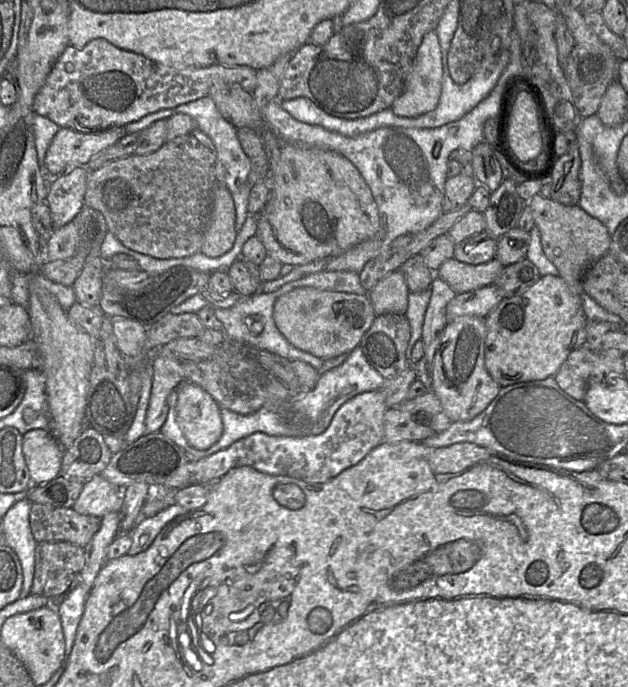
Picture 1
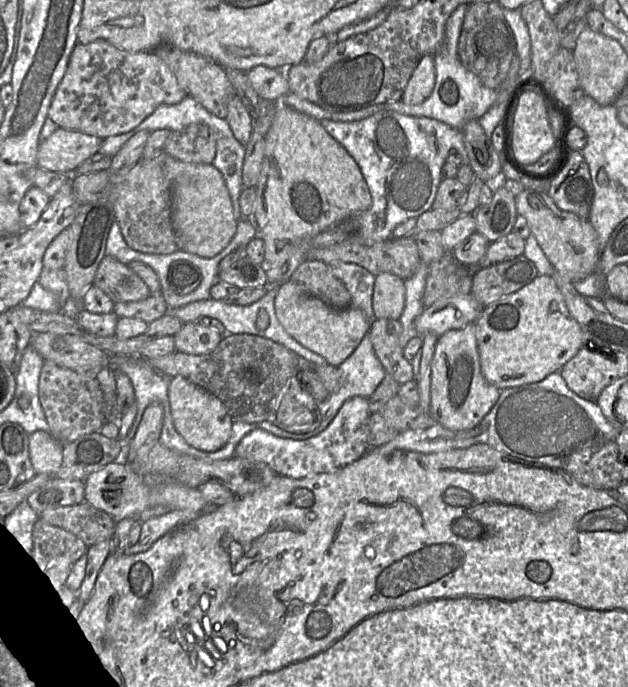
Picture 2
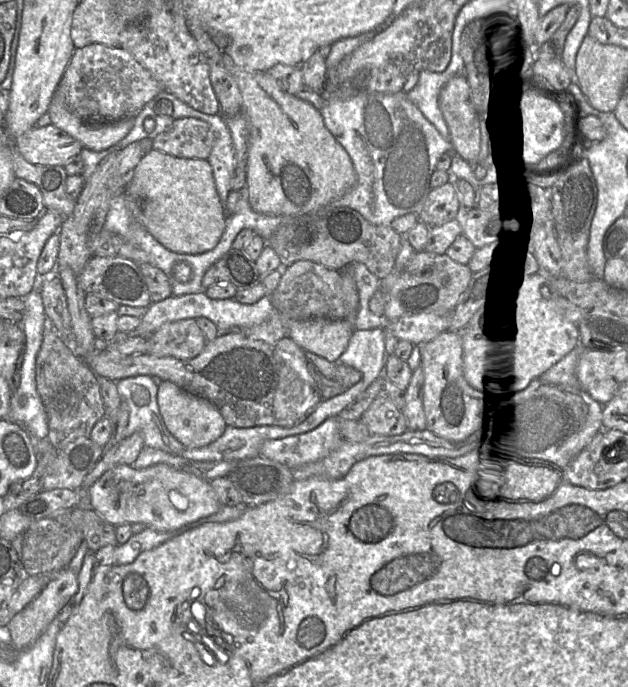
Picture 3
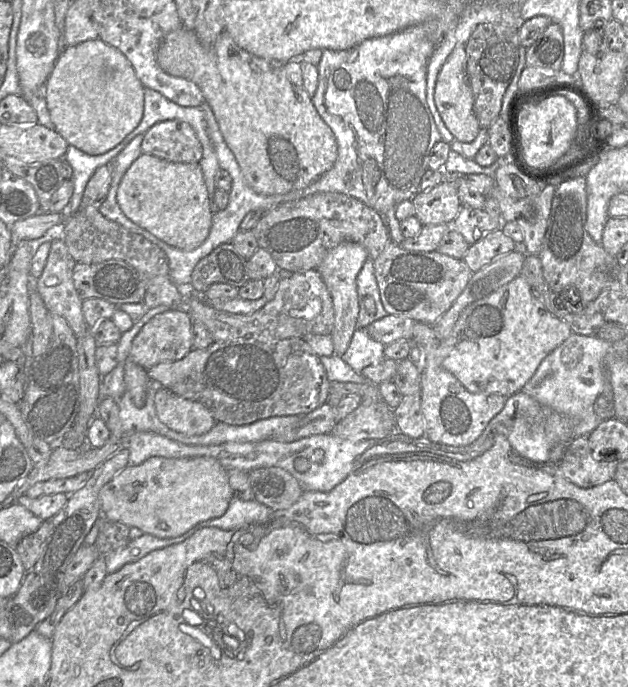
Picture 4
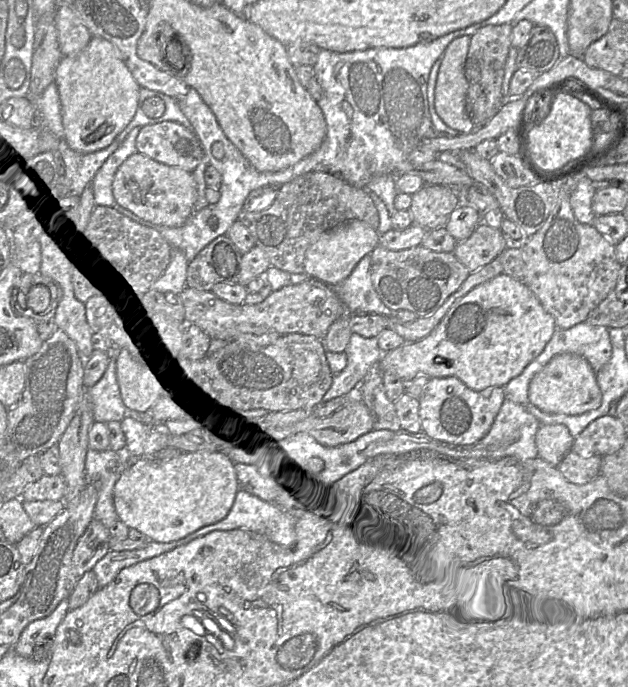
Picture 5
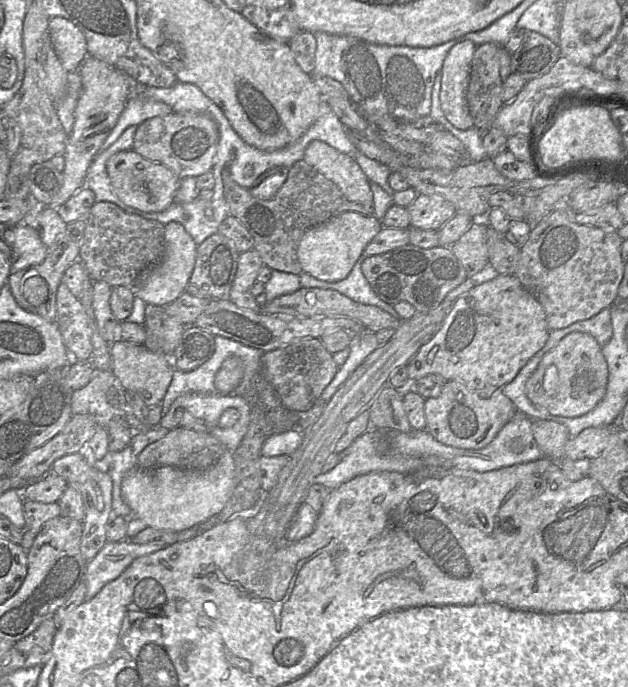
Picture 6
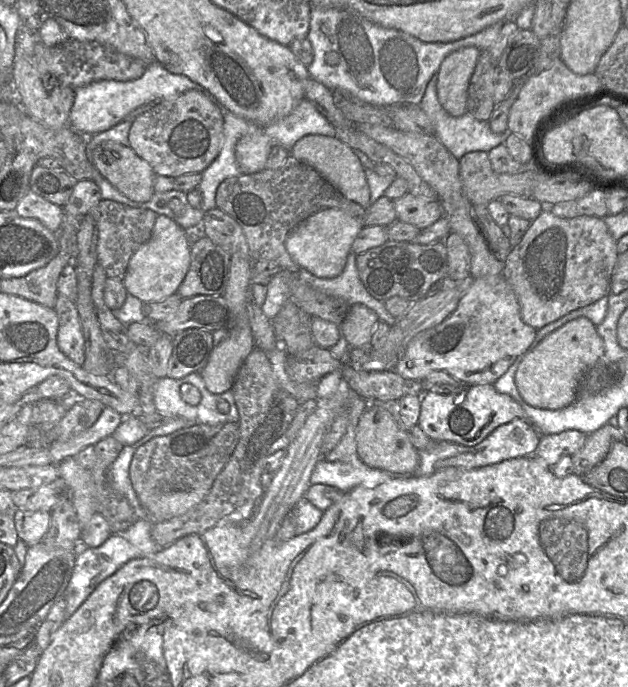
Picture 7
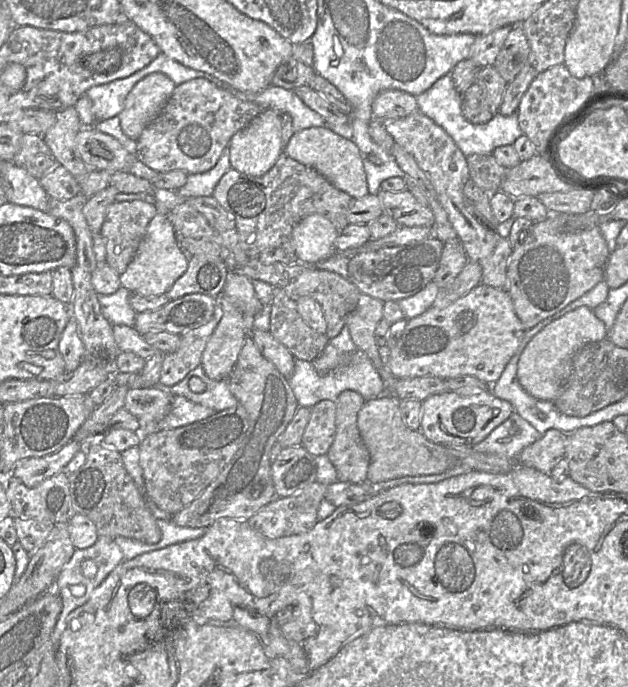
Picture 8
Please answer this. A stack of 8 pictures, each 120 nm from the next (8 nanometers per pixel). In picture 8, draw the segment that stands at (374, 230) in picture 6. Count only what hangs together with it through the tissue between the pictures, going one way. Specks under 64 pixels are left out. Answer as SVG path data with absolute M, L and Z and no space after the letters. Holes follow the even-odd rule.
M311 214L303 218L292 231L298 260L307 265L314 265L330 258L337 252L335 239L339 231L321 214Z

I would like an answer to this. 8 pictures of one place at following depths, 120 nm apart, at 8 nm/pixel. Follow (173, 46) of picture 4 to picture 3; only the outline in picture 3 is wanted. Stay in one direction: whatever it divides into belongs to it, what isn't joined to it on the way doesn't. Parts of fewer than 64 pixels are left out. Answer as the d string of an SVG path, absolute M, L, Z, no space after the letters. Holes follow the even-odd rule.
M222 53L226 70L236 81L242 96L242 111L249 120L247 187L251 207L262 214L300 216L329 205L357 183L353 162L333 134L325 126L322 114L313 104L284 91L267 71L248 71L237 66Z

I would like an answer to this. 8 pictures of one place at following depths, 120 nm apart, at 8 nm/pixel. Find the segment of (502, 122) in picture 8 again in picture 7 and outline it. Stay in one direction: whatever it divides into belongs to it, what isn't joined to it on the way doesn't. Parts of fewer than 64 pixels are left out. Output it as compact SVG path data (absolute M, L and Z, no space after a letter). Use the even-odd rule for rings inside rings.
M437 73L432 76L424 96L420 102L420 107L425 111L434 125L434 134L451 152L451 154L460 160L465 154L473 151L484 151L489 153L493 148L504 144L507 138L507 132L504 134L495 134L488 121L479 121L470 113L465 113L460 117L454 117L449 114L440 104L437 96Z

